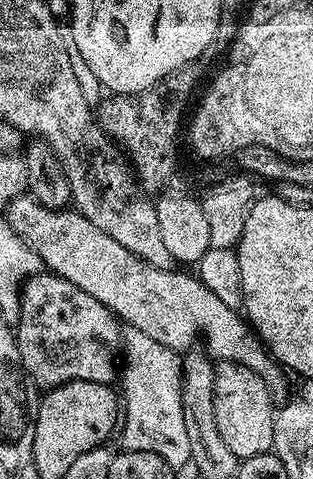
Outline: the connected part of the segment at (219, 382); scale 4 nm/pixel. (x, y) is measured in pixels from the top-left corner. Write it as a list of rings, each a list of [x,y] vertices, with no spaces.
[[[219,361],[214,374],[214,422],[218,422],[218,434],[230,446],[230,454],[242,461],[273,451],[275,421],[274,401],[266,382],[246,366]]]

